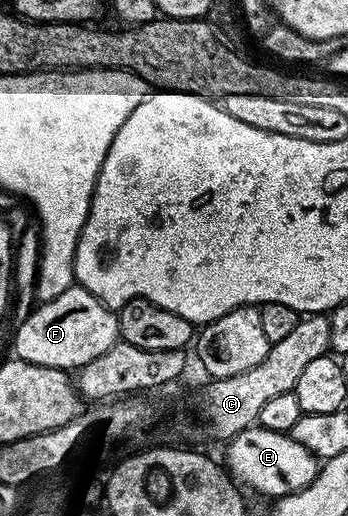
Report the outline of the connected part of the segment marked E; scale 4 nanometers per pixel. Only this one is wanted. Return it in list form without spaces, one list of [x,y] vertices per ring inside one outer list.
[[[260,427],[244,429],[224,449],[223,465],[234,482],[240,483],[246,490],[249,488],[263,493],[268,499],[291,495],[310,485],[317,477],[319,458],[289,433],[276,433]]]

